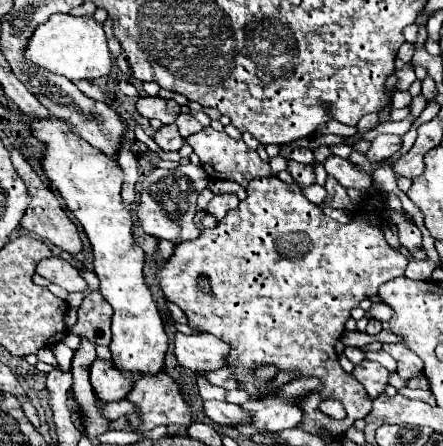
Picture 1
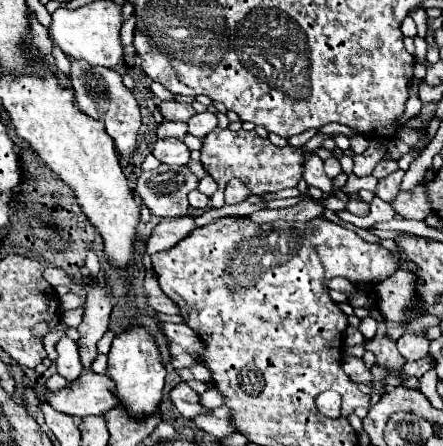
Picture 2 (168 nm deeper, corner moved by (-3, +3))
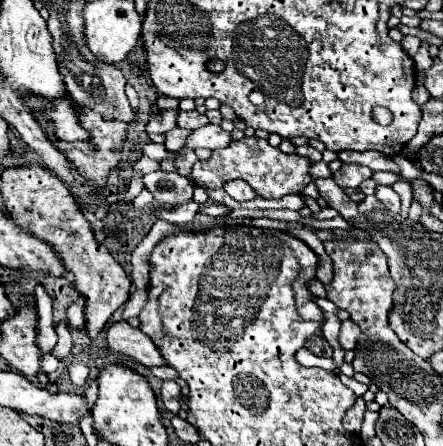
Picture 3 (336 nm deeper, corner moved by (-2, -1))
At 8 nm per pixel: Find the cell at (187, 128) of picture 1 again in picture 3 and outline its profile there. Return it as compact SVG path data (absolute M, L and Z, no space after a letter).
M205 125L189 135L187 147L189 149L205 147L205 149L215 151L215 149L229 147L229 143L231 143L231 135L227 131L223 131L219 125Z

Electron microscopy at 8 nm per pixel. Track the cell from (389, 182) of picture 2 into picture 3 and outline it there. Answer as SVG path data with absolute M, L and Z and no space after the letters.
M379 185L375 197L385 205L385 209L389 209L389 211L393 211L393 213L399 213L401 201L399 201L399 195L397 195L391 187L383 187L383 185Z

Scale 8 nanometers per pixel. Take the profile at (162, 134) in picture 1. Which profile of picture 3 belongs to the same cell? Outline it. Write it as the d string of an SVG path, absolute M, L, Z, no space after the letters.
M175 127L175 129L171 129L171 131L167 131L167 139L165 139L165 147L169 149L169 151L179 151L179 149L183 149L183 145L187 143L187 135L189 135L191 131L185 131L185 129L181 129L181 127Z

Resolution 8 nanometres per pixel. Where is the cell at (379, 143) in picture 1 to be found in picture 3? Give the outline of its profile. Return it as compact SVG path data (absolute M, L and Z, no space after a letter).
M341 165L341 169L333 173L335 183L343 189L357 189L359 183L371 177L373 177L373 171L365 165Z

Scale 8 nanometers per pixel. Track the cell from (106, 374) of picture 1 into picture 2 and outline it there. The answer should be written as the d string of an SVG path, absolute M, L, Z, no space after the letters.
M86 371L80 379L56 393L44 391L40 399L46 399L56 411L68 413L72 417L88 417L88 415L104 415L118 401L114 399L114 383L110 383L108 375L98 375L94 371Z

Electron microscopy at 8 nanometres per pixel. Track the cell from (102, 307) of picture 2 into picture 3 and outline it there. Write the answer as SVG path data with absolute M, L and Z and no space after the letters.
M29 163L21 167L7 167L1 175L1 195L7 211L13 215L13 221L23 229L31 231L35 237L49 241L57 255L61 257L67 271L73 273L75 289L87 299L85 317L89 337L95 339L105 327L107 319L117 307L129 299L131 281L123 267L111 257L111 253L97 241L93 225L83 217L79 205L75 203L69 189L61 183L59 177L51 175L39 163Z

